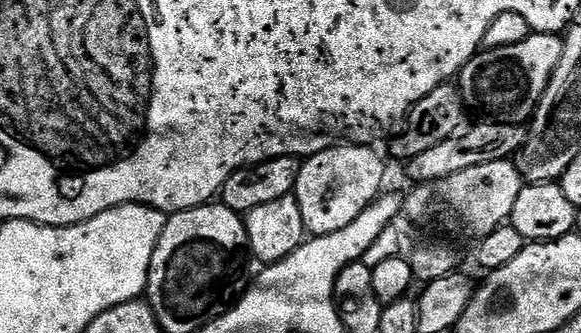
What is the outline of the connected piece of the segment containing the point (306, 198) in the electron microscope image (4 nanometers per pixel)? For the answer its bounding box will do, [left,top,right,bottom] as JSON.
[293,143,386,237]

